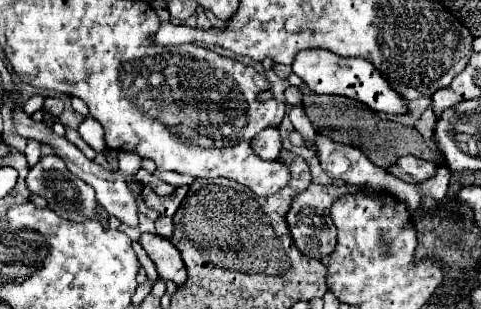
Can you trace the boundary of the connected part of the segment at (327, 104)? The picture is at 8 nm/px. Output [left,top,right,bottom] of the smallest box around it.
[299,83,435,169]

